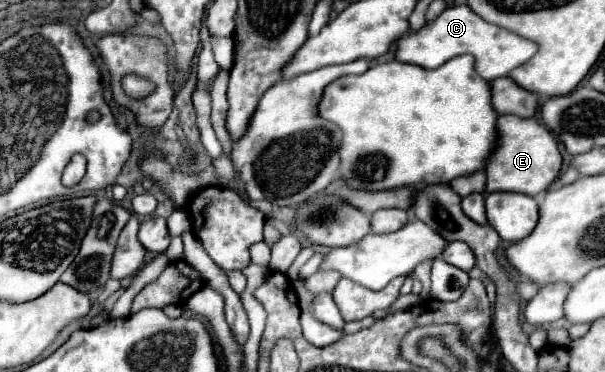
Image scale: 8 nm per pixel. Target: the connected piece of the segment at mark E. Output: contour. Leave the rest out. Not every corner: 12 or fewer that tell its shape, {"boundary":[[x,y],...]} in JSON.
{"boundary":[[499,116],[487,192],[537,196],[559,176],[553,134]]}

